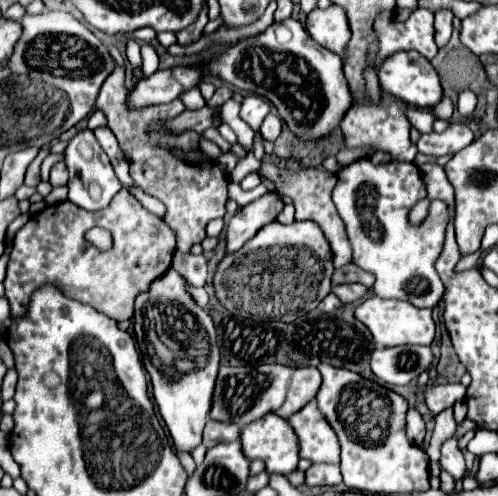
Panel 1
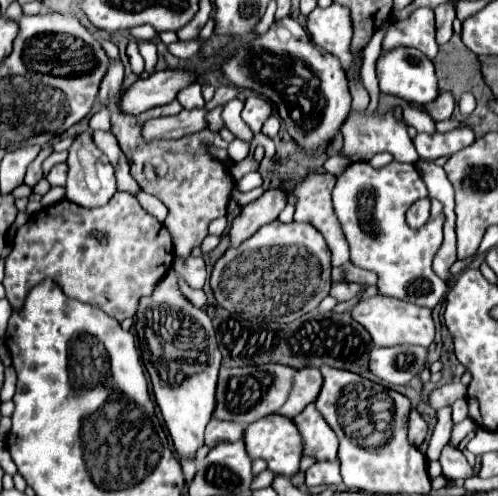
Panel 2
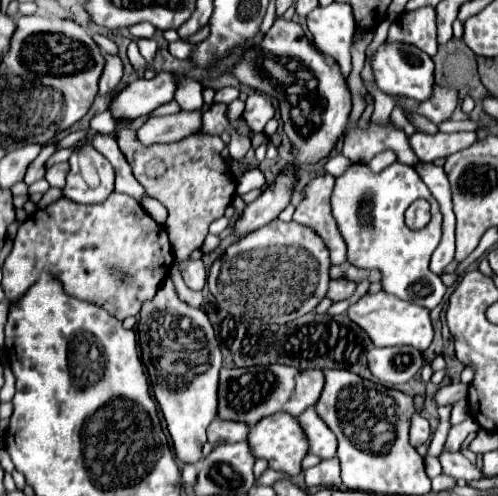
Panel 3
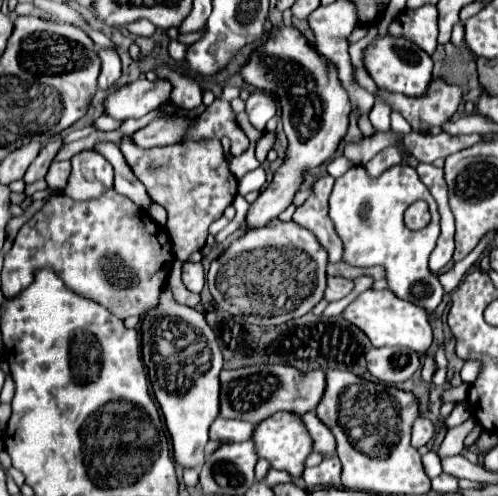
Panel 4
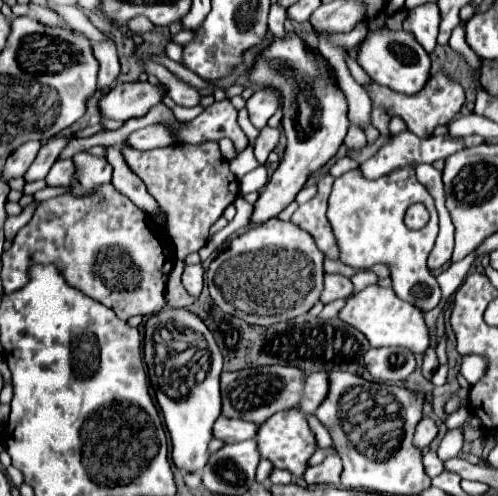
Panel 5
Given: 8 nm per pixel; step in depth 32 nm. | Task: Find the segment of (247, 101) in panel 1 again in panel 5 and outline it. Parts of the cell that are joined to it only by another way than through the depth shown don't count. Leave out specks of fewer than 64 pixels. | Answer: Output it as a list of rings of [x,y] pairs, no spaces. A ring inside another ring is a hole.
[[[256,90],[250,100],[246,102],[248,114],[250,114],[250,122],[262,130],[268,122],[270,116],[274,116],[274,112],[278,110],[278,94],[270,92],[270,90]]]

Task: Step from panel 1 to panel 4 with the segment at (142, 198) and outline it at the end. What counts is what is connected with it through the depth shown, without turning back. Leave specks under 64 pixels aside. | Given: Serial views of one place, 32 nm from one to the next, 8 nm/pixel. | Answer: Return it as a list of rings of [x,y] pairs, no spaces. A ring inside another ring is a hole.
[[[153,202],[147,213],[152,218],[152,220],[154,220],[154,222],[158,223],[158,225],[164,226],[166,224],[167,212],[158,203]]]

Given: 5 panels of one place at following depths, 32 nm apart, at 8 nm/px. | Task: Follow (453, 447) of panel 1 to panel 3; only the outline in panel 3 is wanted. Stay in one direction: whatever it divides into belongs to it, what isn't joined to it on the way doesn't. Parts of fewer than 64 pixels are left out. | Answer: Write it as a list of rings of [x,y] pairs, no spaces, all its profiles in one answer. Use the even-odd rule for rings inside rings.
[[[442,452],[440,454],[440,464],[446,476],[452,476],[454,480],[474,480],[474,478],[482,478],[482,472],[470,464],[466,460],[466,456],[462,452]]]

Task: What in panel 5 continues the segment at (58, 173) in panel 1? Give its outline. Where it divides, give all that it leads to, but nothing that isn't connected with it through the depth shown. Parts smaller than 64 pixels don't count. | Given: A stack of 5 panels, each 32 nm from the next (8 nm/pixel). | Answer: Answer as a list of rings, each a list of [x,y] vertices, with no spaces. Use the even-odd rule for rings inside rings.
[[[56,160],[46,176],[48,186],[68,186],[70,180],[72,180],[72,160]]]

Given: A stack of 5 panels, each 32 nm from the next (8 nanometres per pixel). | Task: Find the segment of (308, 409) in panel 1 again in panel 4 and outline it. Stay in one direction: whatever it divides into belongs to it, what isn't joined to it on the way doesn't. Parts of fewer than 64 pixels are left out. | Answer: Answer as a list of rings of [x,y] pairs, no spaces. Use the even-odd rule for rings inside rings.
[[[312,410],[312,412],[302,414],[302,422],[304,422],[304,426],[312,438],[314,452],[318,452],[322,456],[332,456],[336,452],[336,440],[332,436],[332,432],[328,430],[328,426],[320,422],[316,412]]]

